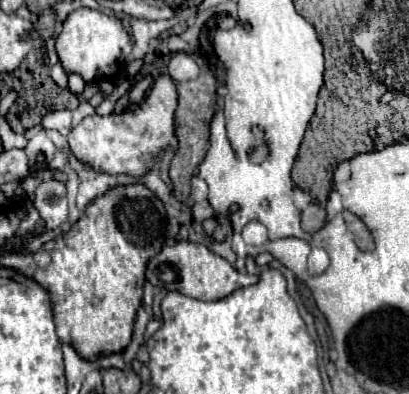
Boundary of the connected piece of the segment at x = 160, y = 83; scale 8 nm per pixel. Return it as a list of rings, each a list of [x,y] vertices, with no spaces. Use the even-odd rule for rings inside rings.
[[[159,75],[147,95],[147,99],[135,110],[121,114],[113,113],[107,117],[91,115],[85,117],[71,133],[69,147],[71,153],[89,163],[95,171],[105,171],[109,175],[129,173],[133,177],[145,175],[153,161],[165,151],[173,139],[173,117],[177,109],[177,87],[169,75]]]

